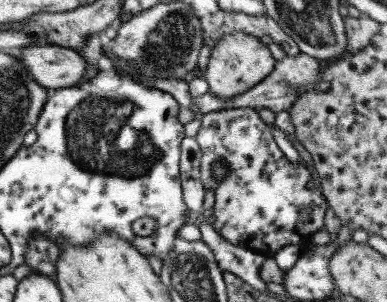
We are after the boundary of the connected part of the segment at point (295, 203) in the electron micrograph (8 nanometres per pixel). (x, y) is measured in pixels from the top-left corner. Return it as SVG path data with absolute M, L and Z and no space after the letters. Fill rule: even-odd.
M231 107L220 111L202 114L199 130L194 136L199 150L199 181L204 191L213 194L213 214L209 219L211 225L223 240L233 246L250 249L266 256L272 256L277 249L287 245L303 245L317 230L323 230L323 216L327 208L319 188L307 186L310 172L300 159L297 164L291 164L280 148L275 144L268 127L253 107ZM215 159L223 159L227 163L227 176L221 181L215 181L211 176L211 165Z

